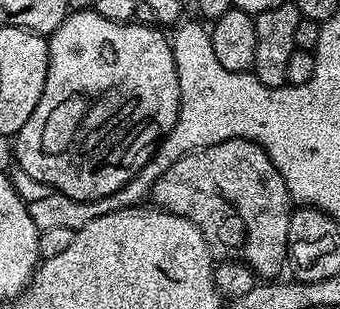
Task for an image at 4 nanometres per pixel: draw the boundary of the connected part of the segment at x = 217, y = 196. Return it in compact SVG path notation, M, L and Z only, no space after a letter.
M236 137L201 149L198 153L186 153L171 167L167 167L167 171L163 171L161 178L153 185L151 201L156 208L166 209L168 213L193 221L218 258L244 262L258 278L276 278L273 276L281 268L286 268L291 198L285 180L279 175L275 163L271 163L262 145L244 137Z

